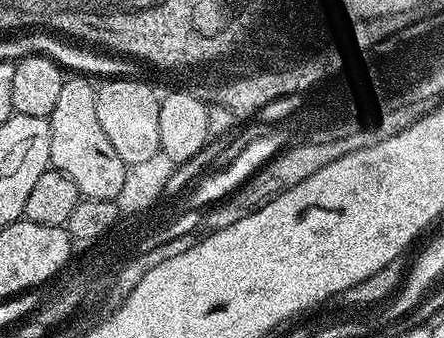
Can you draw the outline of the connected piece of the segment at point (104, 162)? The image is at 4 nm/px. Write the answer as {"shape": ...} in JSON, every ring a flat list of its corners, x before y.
{"shape":[[71,75,64,80,61,96,57,99,57,107,53,107,49,118,51,123,51,164,52,170,64,173,79,189,86,199,101,199,115,201,125,187,129,166,122,161,121,156,113,149,101,122,97,117,98,95,96,86,91,86,90,80,83,75]]}

